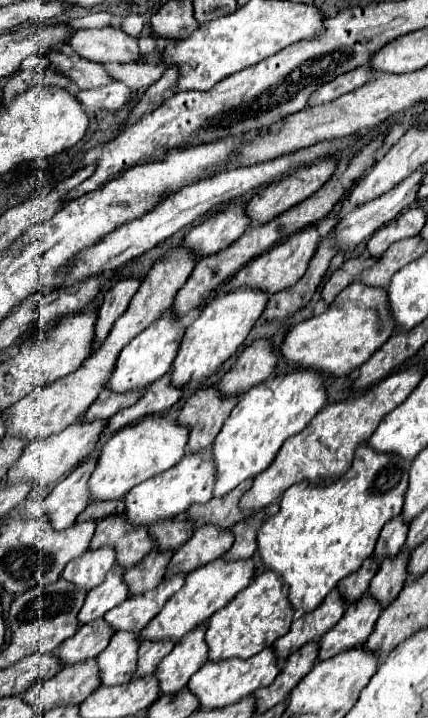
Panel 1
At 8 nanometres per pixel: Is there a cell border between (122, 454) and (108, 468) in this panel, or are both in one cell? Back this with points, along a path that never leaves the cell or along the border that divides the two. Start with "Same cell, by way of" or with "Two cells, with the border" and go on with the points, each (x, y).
Same cell, by way of (120, 467)

